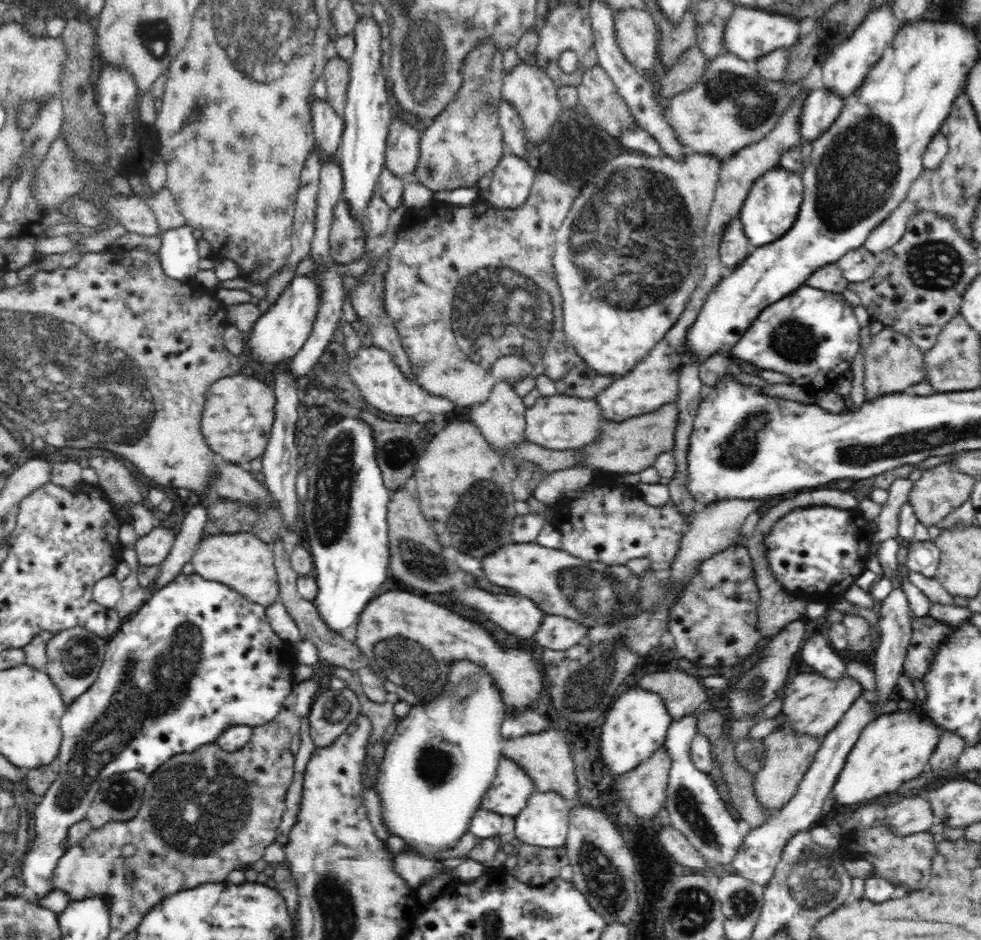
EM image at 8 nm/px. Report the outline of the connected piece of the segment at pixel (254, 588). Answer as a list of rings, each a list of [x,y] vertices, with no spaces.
[[[221,533],[218,536],[202,538],[191,560],[194,573],[205,580],[228,586],[247,600],[264,608],[280,601],[280,588],[271,544],[266,544],[254,533]]]

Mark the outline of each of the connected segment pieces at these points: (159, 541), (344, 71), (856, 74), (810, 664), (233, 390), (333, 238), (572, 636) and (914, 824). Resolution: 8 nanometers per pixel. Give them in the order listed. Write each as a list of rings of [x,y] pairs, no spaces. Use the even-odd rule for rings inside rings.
[[[161,526],[155,527],[152,532],[142,536],[136,542],[136,555],[140,565],[144,566],[160,566],[170,554],[178,533],[173,529]]]
[[[336,56],[325,60],[324,81],[327,85],[327,102],[340,116],[344,115],[347,102],[347,88],[350,84],[351,60],[346,60]]]
[[[883,4],[879,8],[870,10],[851,36],[840,42],[830,52],[830,56],[824,60],[821,67],[824,89],[828,89],[830,93],[834,93],[844,100],[858,88],[861,88],[862,82],[866,79],[871,68],[878,64],[893,42],[897,30],[898,23],[892,12],[892,7]]]
[[[814,633],[801,647],[800,658],[807,668],[814,669],[829,680],[838,680],[847,673],[845,663],[835,651],[824,633]]]
[[[248,374],[232,375],[213,381],[205,394],[201,431],[207,446],[228,463],[250,462],[266,450],[275,419],[274,392],[264,381]]]
[[[342,200],[342,204],[334,206],[330,226],[328,236],[330,256],[337,262],[348,264],[366,252],[366,244],[364,244],[364,236],[360,232],[360,224],[350,218],[346,201]]]
[[[546,615],[540,630],[535,634],[536,642],[543,649],[568,650],[580,642],[586,641],[586,636],[592,627],[571,618],[556,615]]]
[[[921,793],[911,798],[902,797],[896,804],[888,805],[885,822],[893,834],[908,836],[929,831],[935,822],[933,818],[932,806]]]

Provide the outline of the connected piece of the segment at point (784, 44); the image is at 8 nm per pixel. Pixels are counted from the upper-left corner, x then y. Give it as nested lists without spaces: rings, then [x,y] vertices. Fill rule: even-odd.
[[[737,4],[734,12],[725,24],[723,53],[730,53],[742,61],[756,62],[762,56],[780,48],[791,48],[800,42],[800,28],[804,18],[774,14],[771,11]]]

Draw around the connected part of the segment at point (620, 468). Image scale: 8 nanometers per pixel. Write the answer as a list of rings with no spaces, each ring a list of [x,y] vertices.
[[[675,402],[665,403],[659,409],[624,421],[606,423],[598,440],[582,447],[584,462],[592,470],[610,470],[619,475],[636,474],[653,466],[656,457],[663,452],[671,452],[675,443],[679,408]]]

